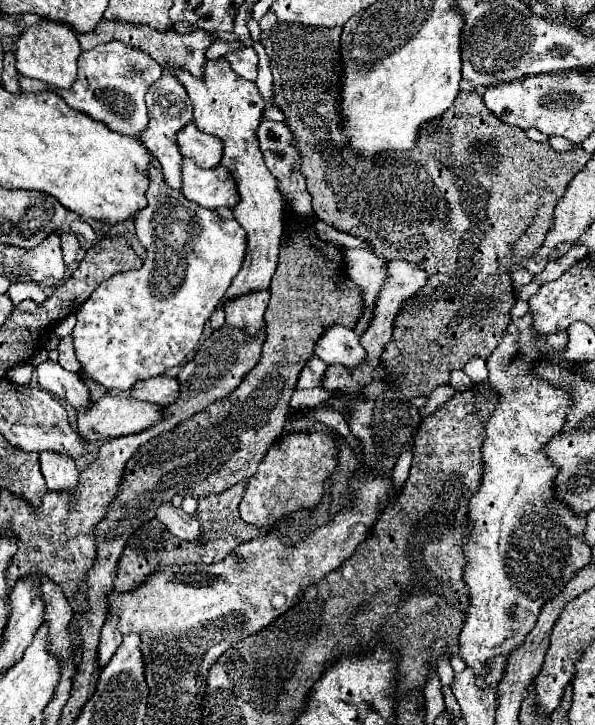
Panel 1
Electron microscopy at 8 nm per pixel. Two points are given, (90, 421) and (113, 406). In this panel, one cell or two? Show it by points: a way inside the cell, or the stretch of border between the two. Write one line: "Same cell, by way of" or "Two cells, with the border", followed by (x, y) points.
Same cell, by way of (102, 411)

